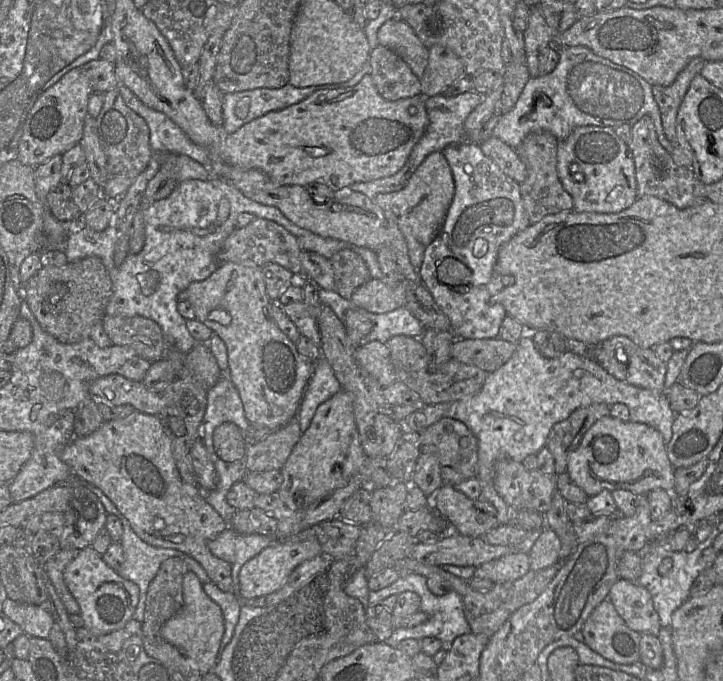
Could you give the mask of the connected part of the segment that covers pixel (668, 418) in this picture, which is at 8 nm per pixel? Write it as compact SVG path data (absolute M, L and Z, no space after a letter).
M528 333L523 334L519 339L517 349L512 357L499 369L488 373L479 393L449 404L445 417L465 424L477 440L478 462L476 477L481 486L478 499L489 502L495 507L500 525L508 524L509 521L508 504L504 502L494 486L497 463L502 459L522 462L527 456L536 455L546 446L548 435L555 424L568 418L574 410L595 403L603 403L608 406L622 403L629 409L629 421L643 423L659 431L666 444L671 440L672 425L676 414L671 409L665 394L659 394L622 382L605 371L595 360L580 356L574 352L567 351L556 359L546 358L537 350L531 335Z

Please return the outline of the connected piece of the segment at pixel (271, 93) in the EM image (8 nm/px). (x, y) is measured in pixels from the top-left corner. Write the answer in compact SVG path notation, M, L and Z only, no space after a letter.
M287 84L278 89L259 88L224 94L221 128L227 134L233 133L244 124L268 112L297 104L318 90L324 87L298 88Z

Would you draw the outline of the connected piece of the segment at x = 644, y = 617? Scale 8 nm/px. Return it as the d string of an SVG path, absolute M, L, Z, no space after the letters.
M617 580L608 597L626 624L639 633L657 636L662 628L649 591L637 582Z

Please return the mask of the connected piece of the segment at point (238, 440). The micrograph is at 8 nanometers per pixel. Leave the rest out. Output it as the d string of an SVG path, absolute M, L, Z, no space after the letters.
M236 424L219 425L213 432L212 440L216 454L223 461L236 462L245 458L245 436Z

